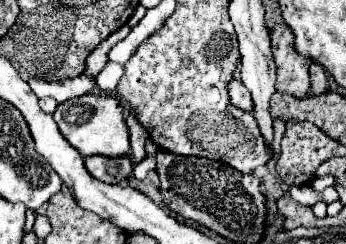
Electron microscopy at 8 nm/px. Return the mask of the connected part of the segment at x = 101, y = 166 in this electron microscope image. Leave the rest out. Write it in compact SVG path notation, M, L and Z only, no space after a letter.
M88 156L84 158L84 166L90 176L102 180L106 184L118 184L132 174L130 158L106 158L106 156Z

